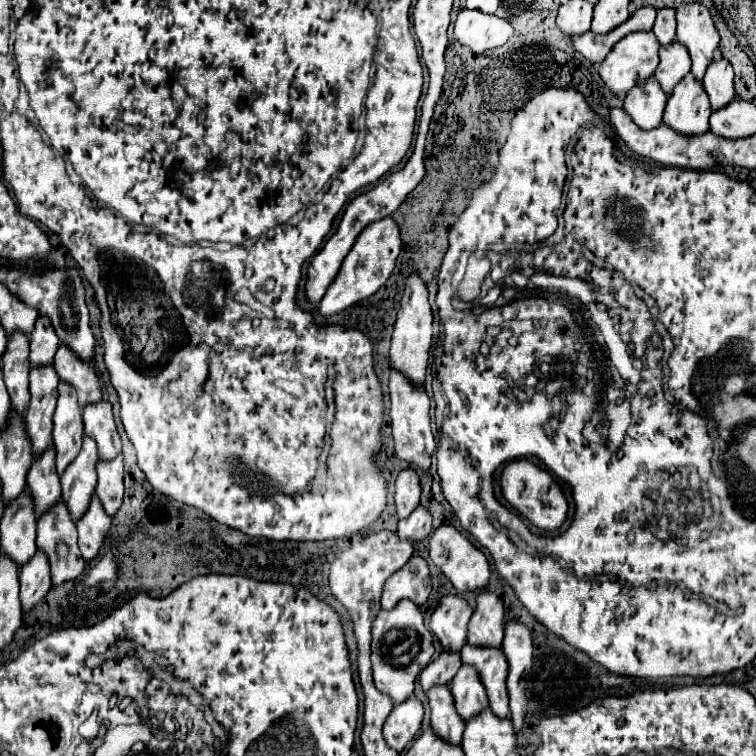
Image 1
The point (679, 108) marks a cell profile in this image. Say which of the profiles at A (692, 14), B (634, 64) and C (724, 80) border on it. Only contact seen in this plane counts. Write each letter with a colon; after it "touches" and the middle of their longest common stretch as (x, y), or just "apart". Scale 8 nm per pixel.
A: touches (695, 76)
B: apart
C: touches (707, 95)

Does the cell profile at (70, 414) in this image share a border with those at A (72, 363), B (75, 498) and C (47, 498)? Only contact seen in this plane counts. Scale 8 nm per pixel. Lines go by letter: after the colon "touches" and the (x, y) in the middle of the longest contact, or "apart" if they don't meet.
A: touches (75, 389)
B: touches (74, 457)
C: touches (55, 459)

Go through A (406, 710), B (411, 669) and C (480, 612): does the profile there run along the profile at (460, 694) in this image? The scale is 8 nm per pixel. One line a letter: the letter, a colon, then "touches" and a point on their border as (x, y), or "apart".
A: apart
B: apart
C: apart

